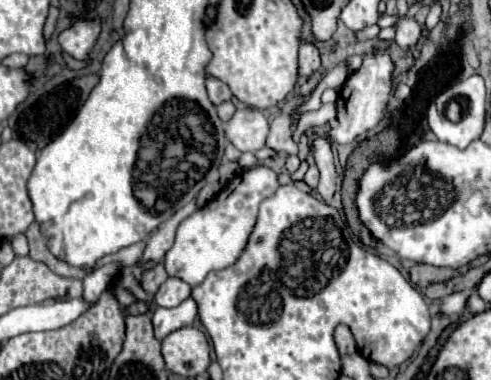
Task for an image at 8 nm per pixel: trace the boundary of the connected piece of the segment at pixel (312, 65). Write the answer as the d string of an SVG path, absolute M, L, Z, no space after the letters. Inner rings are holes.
M301 42L301 48L299 48L299 74L309 78L311 74L315 74L321 66L321 60L319 60L319 50L313 42Z

